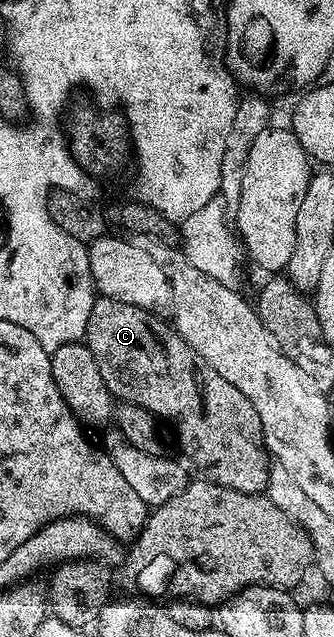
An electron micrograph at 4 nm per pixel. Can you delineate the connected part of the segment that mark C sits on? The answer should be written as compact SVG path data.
M99 296L93 304L93 312L89 312L85 345L93 352L111 395L119 402L132 402L145 408L164 423L171 422L179 437L180 448L187 453L186 461L192 467L195 465L204 479L246 494L266 491L273 462L263 443L261 416L257 416L257 408L253 408L253 404L249 404L249 400L237 392L225 376L213 372L213 368L209 368L209 364L205 364L205 360L197 356L194 348L168 323L166 326L152 311Z

